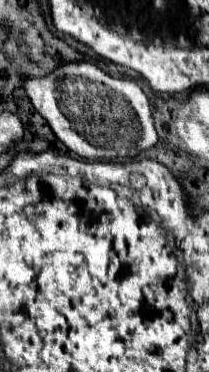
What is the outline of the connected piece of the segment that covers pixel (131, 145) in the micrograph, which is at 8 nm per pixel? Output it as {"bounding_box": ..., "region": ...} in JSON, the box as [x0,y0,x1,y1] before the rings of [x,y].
{"bounding_box":[22,62,158,158],"region":[[[64,62],[48,76],[22,74],[22,86],[36,112],[50,124],[58,140],[82,158],[134,158],[158,142],[150,104],[142,88],[130,80],[108,76],[92,62]]]}

